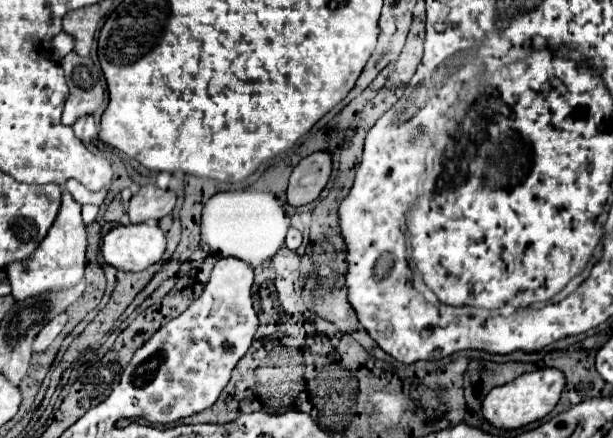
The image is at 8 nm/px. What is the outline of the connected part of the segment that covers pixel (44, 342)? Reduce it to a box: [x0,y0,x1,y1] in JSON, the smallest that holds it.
[34,313,66,351]

